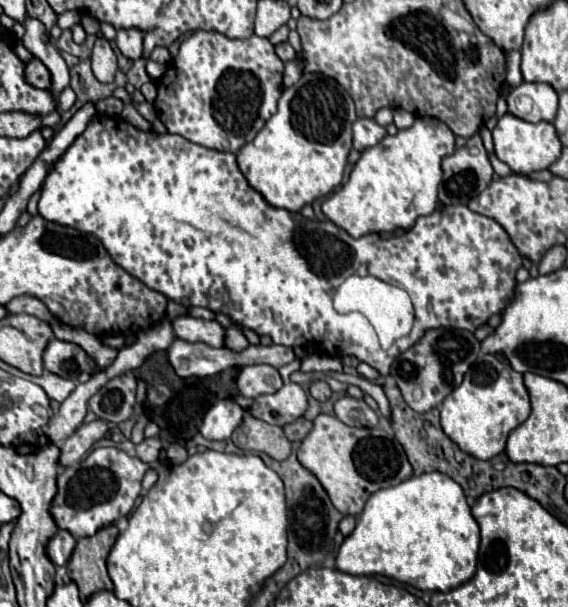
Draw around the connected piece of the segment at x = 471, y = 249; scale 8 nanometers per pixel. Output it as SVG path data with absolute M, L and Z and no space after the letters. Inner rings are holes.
M95 115L91 119L91 123L87 125L85 133L81 133L75 143L67 149L67 153L55 163L53 171L47 175L43 187L41 187L41 197L39 197L39 205L37 211L41 217L45 217L47 221L59 223L59 225L67 225L73 227L77 231L89 233L93 237L97 237L99 241L103 241L105 249L109 251L109 255L113 257L113 261L123 267L127 273L131 273L133 277L137 277L141 283L145 283L149 289L163 293L167 299L183 305L183 307L207 307L213 313L223 313L231 319L233 325L245 327L255 331L259 337L269 335L273 339L273 343L279 345L289 345L289 347L307 347L307 351L317 353L317 349L325 355L351 355L357 357L359 361L369 363L371 367L375 367L381 375L389 375L389 367L393 363L393 353L391 351L383 351L379 347L377 337L371 333L372 326L368 319L360 313L347 313L341 315L333 309L333 289L337 289L337 285L341 285L341 281L345 281L345 277L349 277L349 273L361 273L361 275L373 275L373 277L381 277L383 281L393 281L393 285L401 285L401 289L405 289L413 301L413 307L417 309L417 321L413 325L413 333L409 335L409 347L413 343L417 343L421 339L421 335L427 329L435 329L435 327L455 327L455 329L467 329L467 331L475 331L479 325L483 325L491 315L499 313L507 301L513 295L515 289L515 271L521 267L521 255L517 251L517 247L513 245L511 237L507 235L507 231L493 219L479 215L475 211L471 211L467 205L451 205L451 207L439 207L435 209L431 215L427 217L419 217L417 223L403 235L399 237L387 237L383 239L379 233L369 233L363 235L359 239L353 239L351 235L347 235L343 229L339 229L335 223L331 221L317 221L317 219L305 219L301 213L291 213L285 209L277 209L271 207L261 193L257 193L247 181L245 175L239 171L237 165L237 157L235 153L229 151L215 151L215 149L207 149L203 145L191 143L181 135L171 135L171 133L157 133L157 131L141 131L129 123L125 123L123 119L111 119L105 115Z

